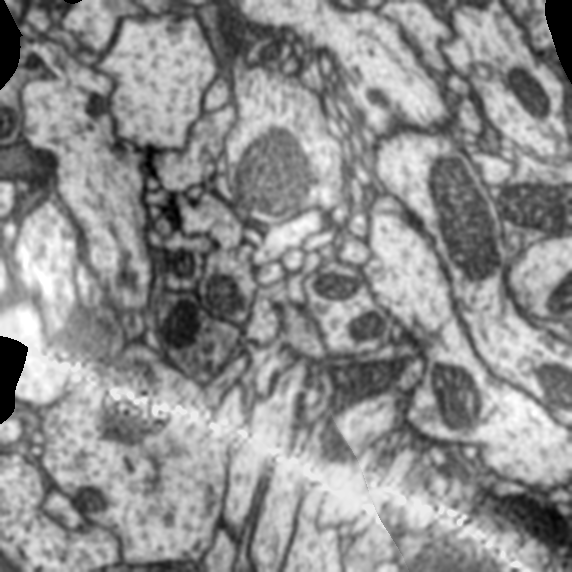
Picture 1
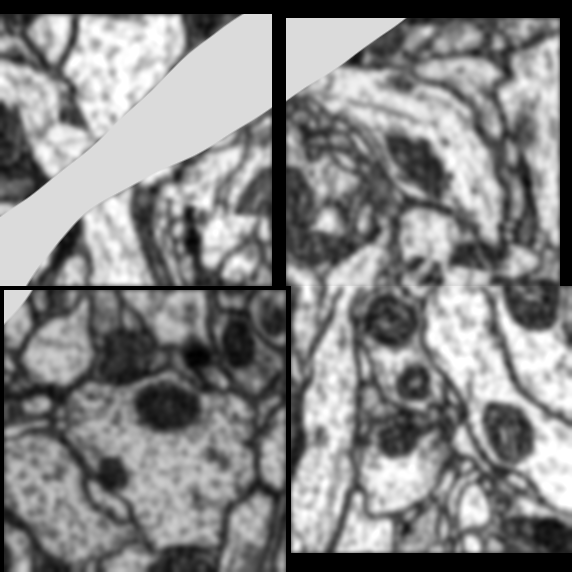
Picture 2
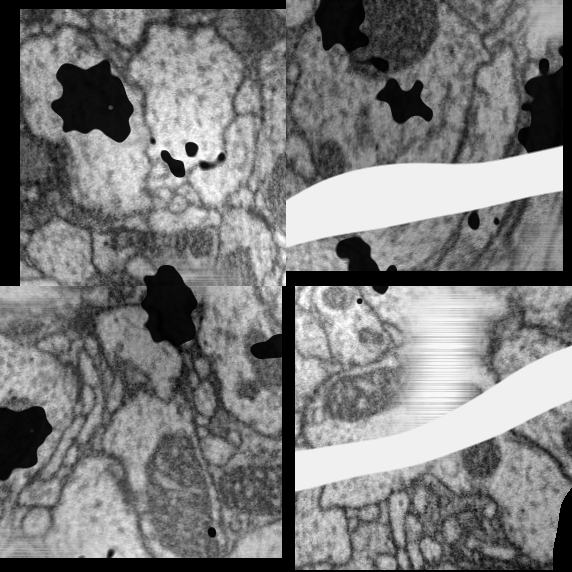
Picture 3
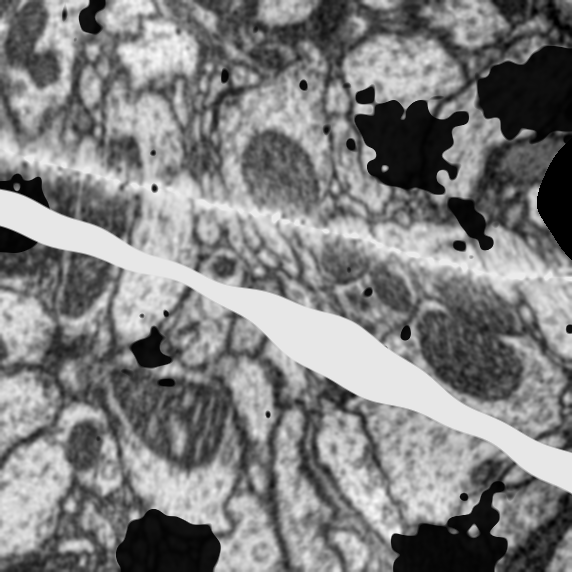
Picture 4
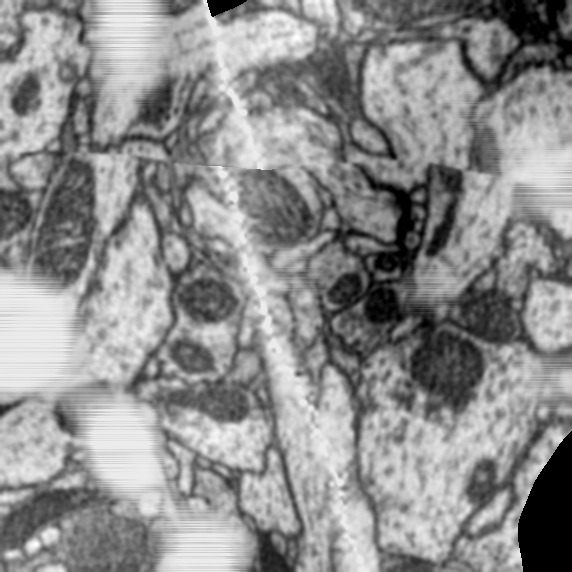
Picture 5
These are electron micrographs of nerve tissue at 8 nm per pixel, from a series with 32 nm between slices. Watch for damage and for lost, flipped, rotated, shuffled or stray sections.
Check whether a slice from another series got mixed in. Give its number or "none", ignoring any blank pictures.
none

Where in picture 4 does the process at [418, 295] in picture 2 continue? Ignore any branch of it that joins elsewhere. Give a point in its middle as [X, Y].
[207, 232]

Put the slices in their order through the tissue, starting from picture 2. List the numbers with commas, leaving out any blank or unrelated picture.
2, 5, 1, 3, 4

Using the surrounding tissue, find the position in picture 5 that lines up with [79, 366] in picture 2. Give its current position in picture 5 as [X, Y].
[534, 327]

